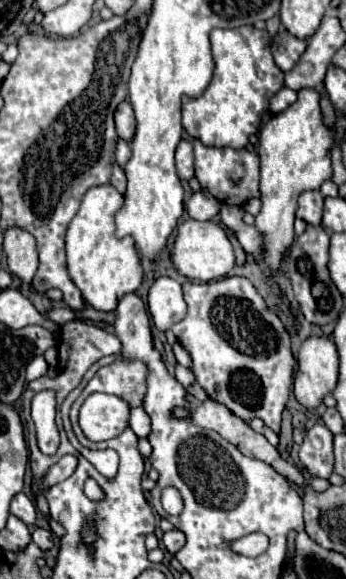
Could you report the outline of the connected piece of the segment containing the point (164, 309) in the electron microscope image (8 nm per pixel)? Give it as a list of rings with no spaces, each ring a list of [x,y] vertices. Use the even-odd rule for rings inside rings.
[[[159,277],[149,289],[149,313],[157,329],[167,331],[187,313],[181,285],[171,277]]]

